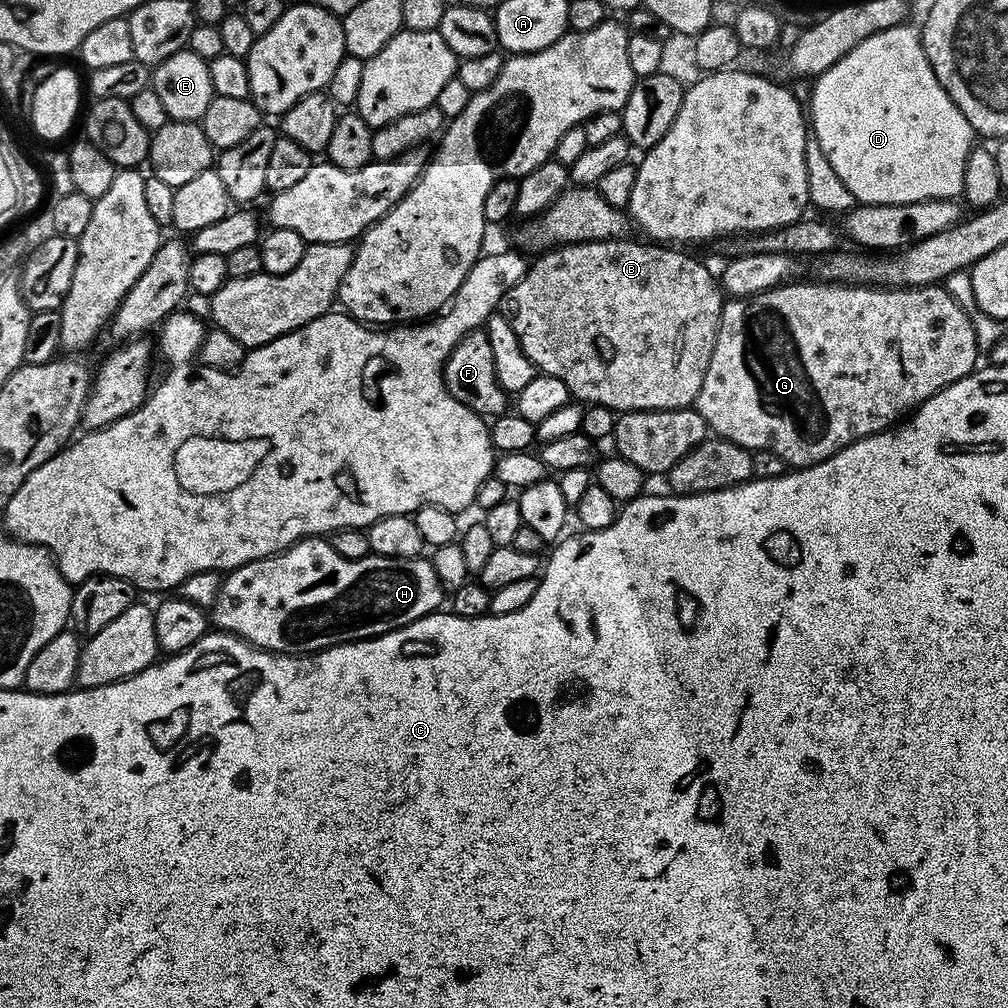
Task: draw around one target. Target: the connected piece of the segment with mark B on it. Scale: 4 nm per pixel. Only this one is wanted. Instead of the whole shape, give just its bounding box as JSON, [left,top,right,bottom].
[502,238,726,414]

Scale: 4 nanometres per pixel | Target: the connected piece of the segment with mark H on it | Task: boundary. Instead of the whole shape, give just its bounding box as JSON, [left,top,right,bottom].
[210,538,446,656]

